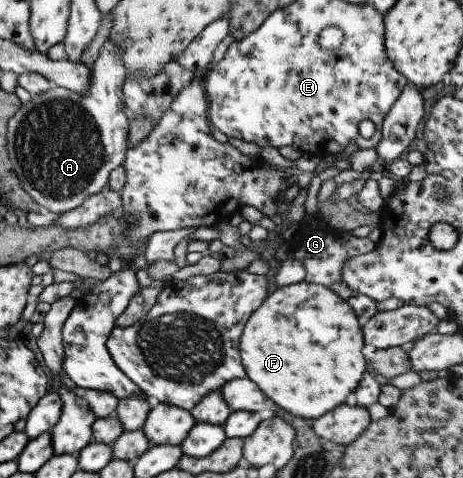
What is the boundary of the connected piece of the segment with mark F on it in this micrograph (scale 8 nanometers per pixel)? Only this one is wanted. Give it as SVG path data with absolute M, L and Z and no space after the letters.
M300 281L276 288L262 300L254 313L246 320L238 340L237 349L245 378L254 381L258 389L270 397L278 407L290 416L314 420L342 404L344 397L352 393L366 372L360 349L364 345L361 325L351 307L330 289Z

